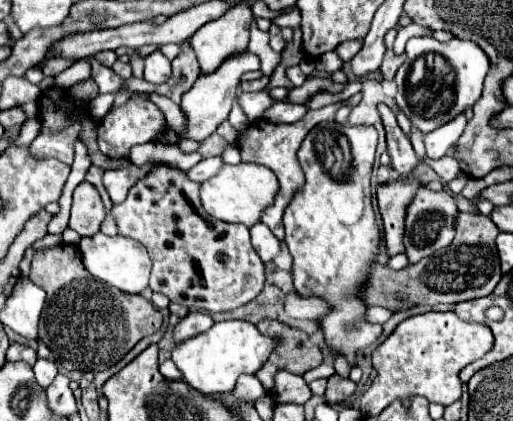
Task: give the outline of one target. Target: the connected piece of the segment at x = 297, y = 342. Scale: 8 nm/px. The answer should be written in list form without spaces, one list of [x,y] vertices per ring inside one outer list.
[[[262,320],[256,326],[264,336],[270,336],[276,340],[274,352],[270,354],[262,370],[258,370],[256,374],[256,378],[262,382],[266,390],[270,390],[268,384],[274,384],[278,370],[304,374],[306,370],[320,366],[322,350],[318,344],[310,340],[306,332],[290,328],[288,324],[282,324],[278,320]]]

